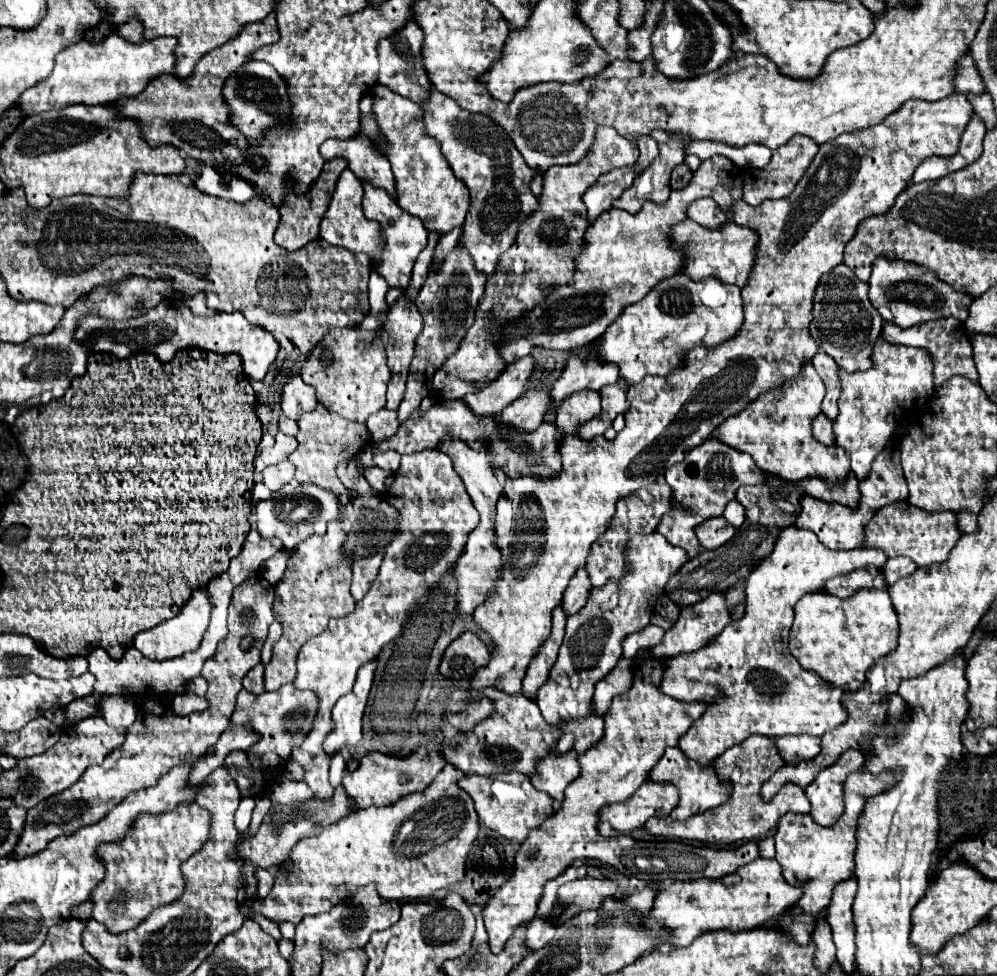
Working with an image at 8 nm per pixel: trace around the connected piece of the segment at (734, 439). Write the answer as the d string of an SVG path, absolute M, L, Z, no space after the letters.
M804 362L804 374L800 374L800 378L792 378L790 382L780 386L780 390L768 390L768 394L760 394L760 398L756 398L756 402L750 402L744 410L740 410L740 414L726 418L710 434L710 438L716 438L718 442L724 442L726 446L732 446L740 452L750 454L764 472L776 474L778 478L782 478L786 482L800 482L804 478L818 476L818 478L828 478L828 482L832 482L832 486L838 486L844 482L844 474L848 474L848 470L850 470L848 456L844 454L844 450L840 446L820 444L812 434L812 420L822 412L820 410L822 398L824 398L824 382L816 374L812 362Z

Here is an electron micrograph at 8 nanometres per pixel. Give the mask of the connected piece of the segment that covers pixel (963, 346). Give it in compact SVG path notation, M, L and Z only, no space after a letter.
M940 318L940 320L932 320L932 322L920 322L916 326L910 326L908 330L904 330L896 324L884 322L880 336L886 342L896 344L896 346L902 344L902 346L914 346L914 348L928 350L932 364L934 364L934 388L936 390L952 376L964 376L964 378L972 378L972 382L978 382L976 366L972 362L972 344L968 342L964 324L956 322L956 318Z

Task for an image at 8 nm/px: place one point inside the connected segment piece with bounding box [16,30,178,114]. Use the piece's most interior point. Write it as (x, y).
(85, 73)

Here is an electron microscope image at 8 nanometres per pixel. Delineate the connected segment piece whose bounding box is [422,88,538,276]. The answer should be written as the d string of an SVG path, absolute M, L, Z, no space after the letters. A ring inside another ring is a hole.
M430 88L430 100L422 106L422 114L424 132L430 138L436 138L448 166L470 190L470 210L458 246L466 248L474 258L476 268L490 276L500 254L514 244L520 220L538 208L538 200L528 186L536 170L528 168L510 136L496 122L484 114L472 114L460 108L436 88Z

